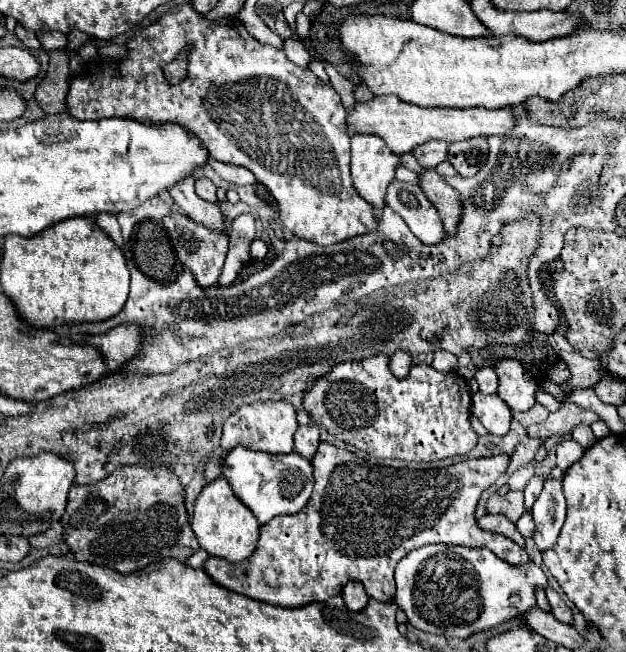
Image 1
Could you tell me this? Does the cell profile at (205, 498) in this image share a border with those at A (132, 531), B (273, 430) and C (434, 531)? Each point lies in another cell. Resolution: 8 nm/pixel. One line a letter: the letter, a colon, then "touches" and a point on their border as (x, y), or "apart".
A: touches (194, 534)
B: apart
C: touches (245, 558)

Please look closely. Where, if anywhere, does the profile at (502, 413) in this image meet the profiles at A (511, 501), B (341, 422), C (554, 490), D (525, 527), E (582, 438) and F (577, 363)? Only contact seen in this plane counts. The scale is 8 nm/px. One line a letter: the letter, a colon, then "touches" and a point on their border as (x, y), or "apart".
A: apart
B: touches (471, 404)
C: apart
D: apart
E: apart
F: apart

